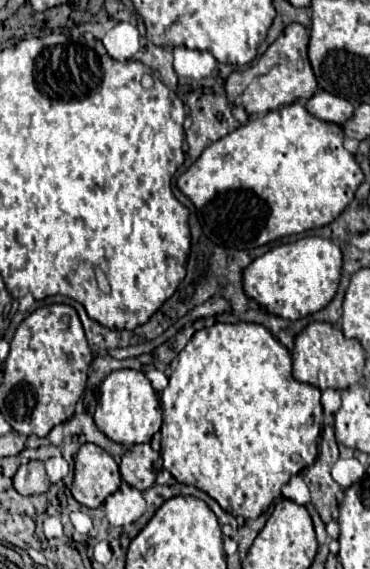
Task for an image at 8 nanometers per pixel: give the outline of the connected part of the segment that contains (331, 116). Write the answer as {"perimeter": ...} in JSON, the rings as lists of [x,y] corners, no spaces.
{"perimeter":[[[318,91],[316,95],[312,95],[306,103],[306,109],[310,115],[328,123],[336,123],[336,125],[342,125],[346,119],[350,119],[354,111],[352,103],[326,91]]]}

